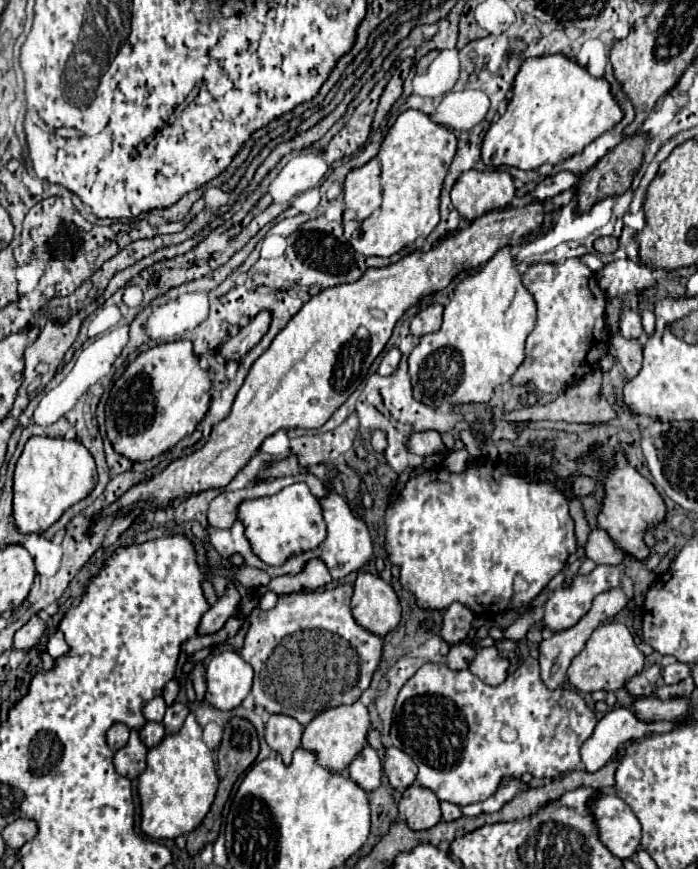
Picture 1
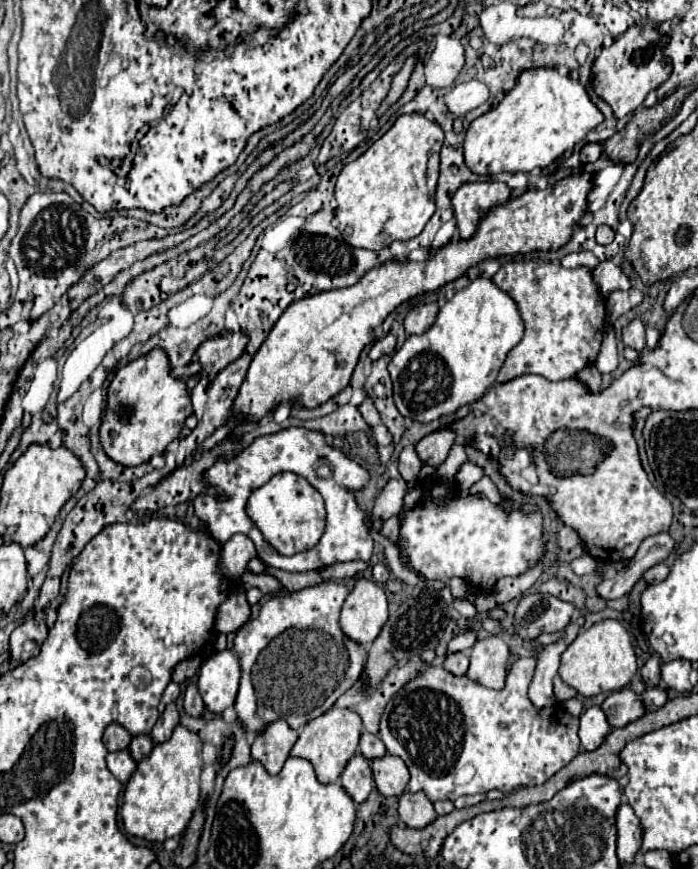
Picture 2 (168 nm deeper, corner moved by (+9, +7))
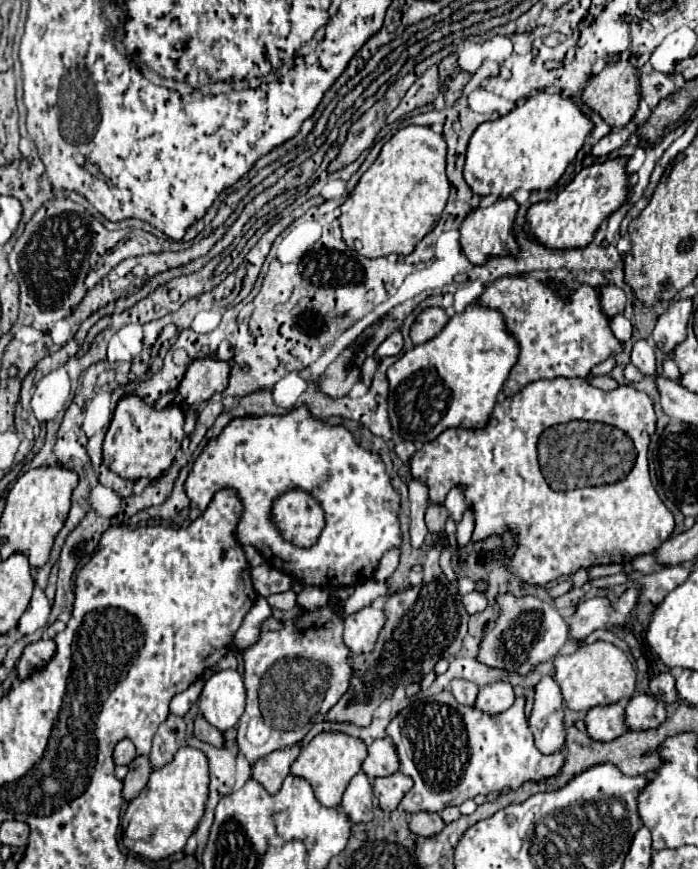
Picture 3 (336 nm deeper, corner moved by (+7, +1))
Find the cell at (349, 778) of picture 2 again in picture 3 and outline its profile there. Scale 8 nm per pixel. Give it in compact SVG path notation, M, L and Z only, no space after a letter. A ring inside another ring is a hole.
M361 771L357 773L349 787L343 793L343 801L341 801L341 809L343 813L349 817L351 823L367 823L373 819L373 791L371 791L371 781L367 779L367 775Z

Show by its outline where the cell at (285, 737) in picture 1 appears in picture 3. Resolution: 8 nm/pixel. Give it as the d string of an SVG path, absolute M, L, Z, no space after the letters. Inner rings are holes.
M295 745L291 749L281 749L277 753L271 753L269 757L263 757L253 767L253 779L259 781L267 793L275 795L281 789L283 779L289 775L289 767L293 765L299 753L301 753L301 747Z

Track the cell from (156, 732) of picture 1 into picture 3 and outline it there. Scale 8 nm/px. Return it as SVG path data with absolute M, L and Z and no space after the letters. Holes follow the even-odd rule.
M139 755L133 759L133 763L129 765L129 773L123 781L123 799L131 801L133 797L137 797L141 793L141 789L147 785L151 775L151 765L149 765L149 757Z

